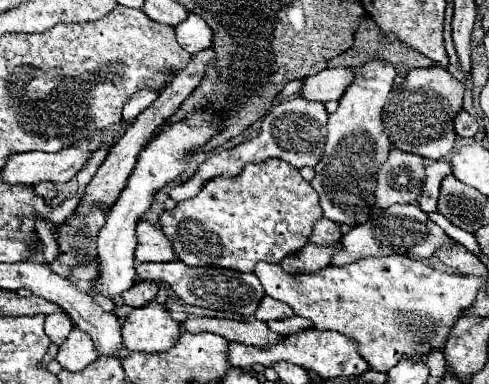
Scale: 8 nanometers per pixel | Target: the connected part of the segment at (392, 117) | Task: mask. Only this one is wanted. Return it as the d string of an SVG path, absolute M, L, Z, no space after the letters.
M443 67L413 69L405 83L395 87L383 109L385 133L395 147L401 151L415 151L425 159L441 159L449 155L455 147L455 127L453 119L461 111L465 87Z

